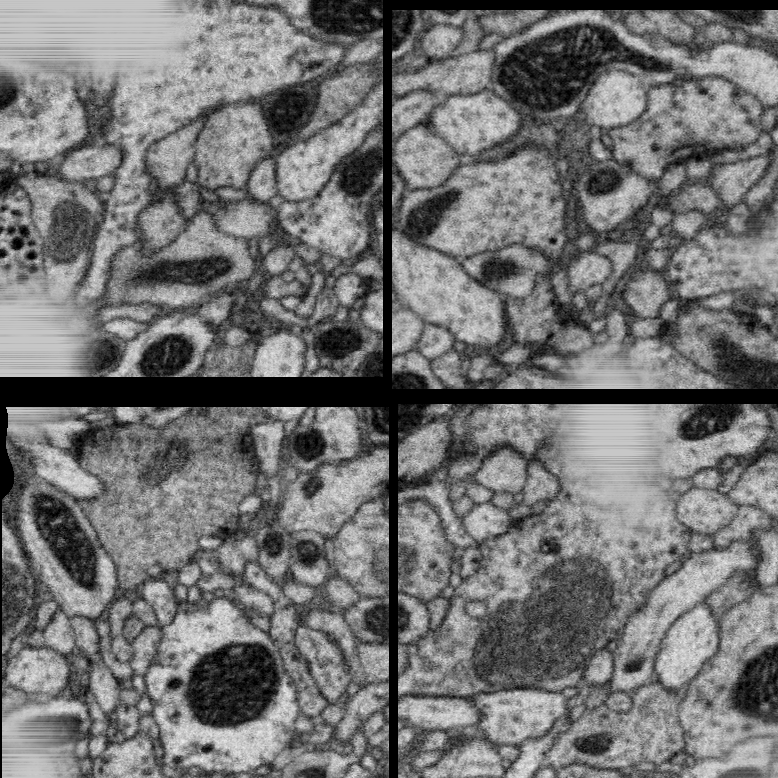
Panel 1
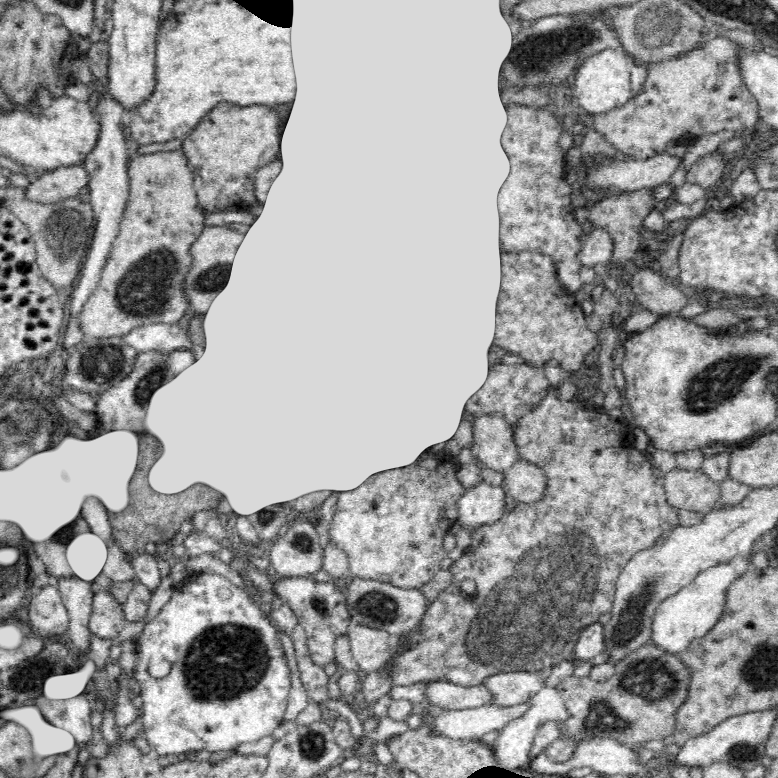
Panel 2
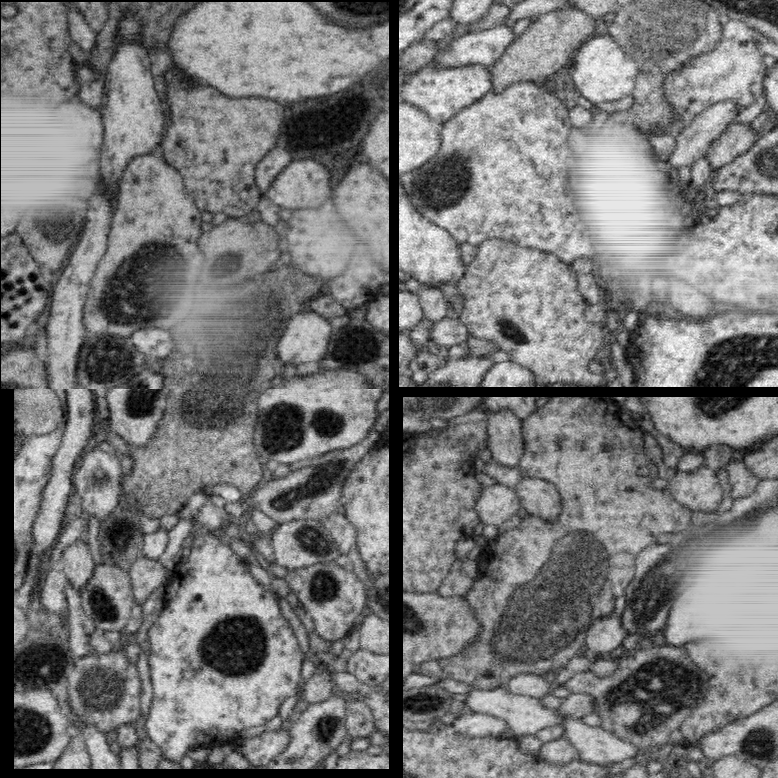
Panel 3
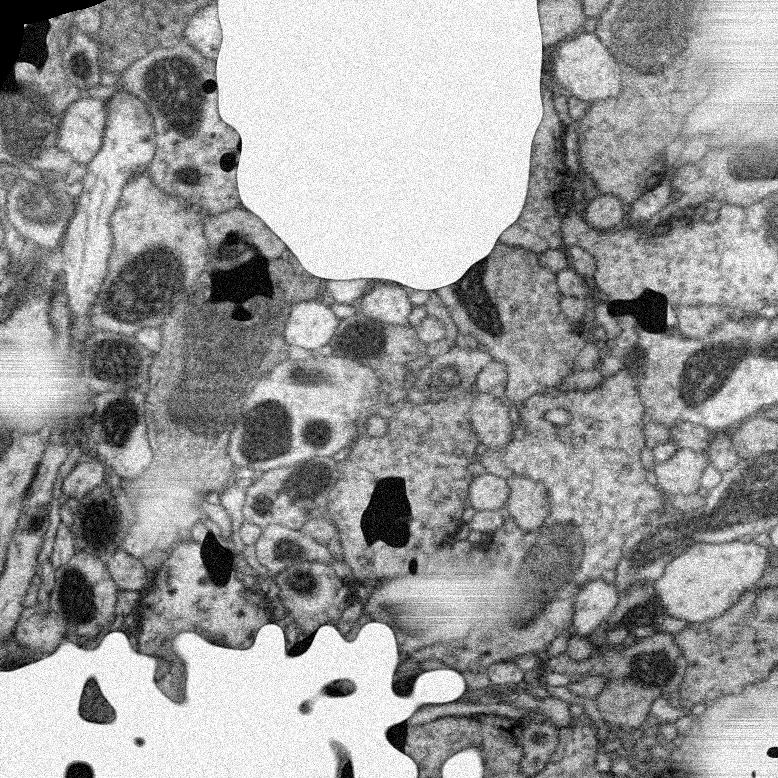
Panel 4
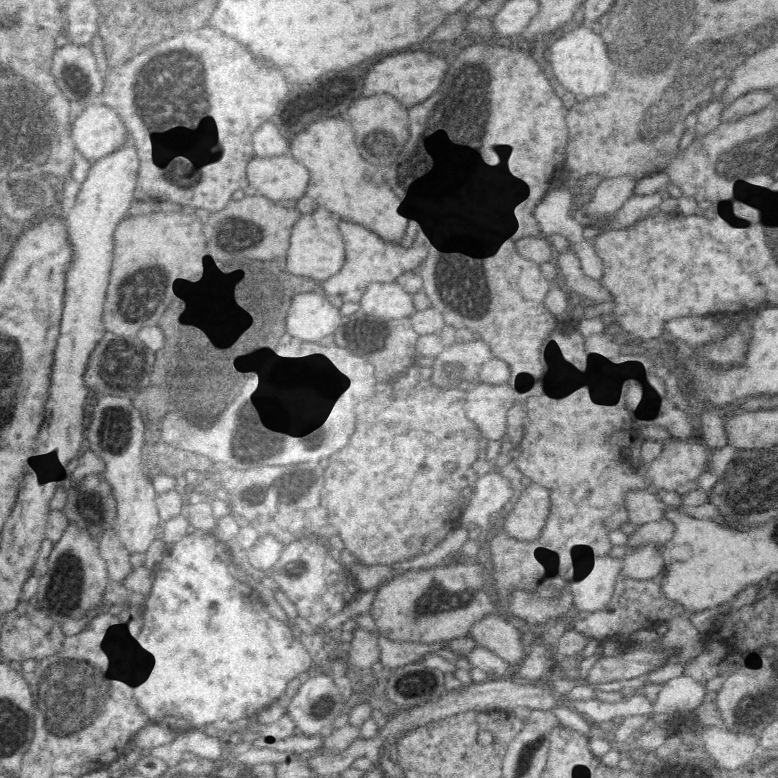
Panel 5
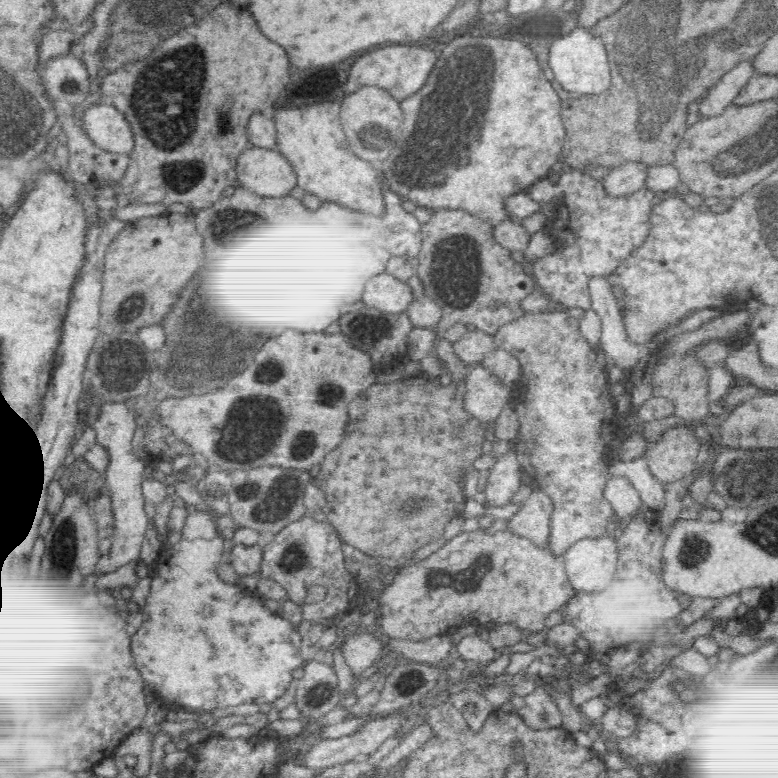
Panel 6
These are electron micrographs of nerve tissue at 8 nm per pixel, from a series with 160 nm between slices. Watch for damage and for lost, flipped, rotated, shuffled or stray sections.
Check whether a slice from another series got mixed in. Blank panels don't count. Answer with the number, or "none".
none

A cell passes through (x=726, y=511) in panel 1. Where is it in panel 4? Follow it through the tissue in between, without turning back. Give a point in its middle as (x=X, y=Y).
(x=680, y=475)

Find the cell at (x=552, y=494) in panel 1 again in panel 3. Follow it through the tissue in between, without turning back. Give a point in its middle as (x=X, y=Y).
(x=543, y=503)

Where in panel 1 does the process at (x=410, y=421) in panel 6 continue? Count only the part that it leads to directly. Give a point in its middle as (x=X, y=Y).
(x=404, y=548)

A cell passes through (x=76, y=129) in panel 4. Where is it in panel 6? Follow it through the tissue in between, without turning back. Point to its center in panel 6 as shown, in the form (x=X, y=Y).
(x=108, y=128)

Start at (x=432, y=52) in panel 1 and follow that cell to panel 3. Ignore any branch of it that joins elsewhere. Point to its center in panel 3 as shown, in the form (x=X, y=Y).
(x=468, y=7)

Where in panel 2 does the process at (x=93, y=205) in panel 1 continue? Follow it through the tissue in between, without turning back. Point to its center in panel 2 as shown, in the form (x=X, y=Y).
(x=61, y=231)

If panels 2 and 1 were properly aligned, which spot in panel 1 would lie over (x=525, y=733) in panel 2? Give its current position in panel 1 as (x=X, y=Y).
(x=534, y=747)

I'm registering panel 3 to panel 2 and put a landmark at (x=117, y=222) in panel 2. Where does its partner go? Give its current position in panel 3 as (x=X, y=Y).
(x=117, y=224)

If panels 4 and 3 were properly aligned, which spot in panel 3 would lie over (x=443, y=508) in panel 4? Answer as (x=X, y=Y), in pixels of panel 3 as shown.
(x=456, y=516)

